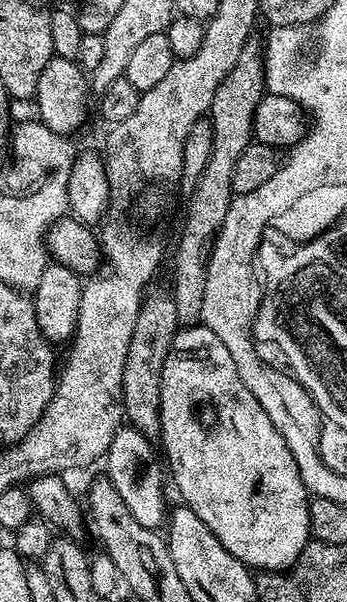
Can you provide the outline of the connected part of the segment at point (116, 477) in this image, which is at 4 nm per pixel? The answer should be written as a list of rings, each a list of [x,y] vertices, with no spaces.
[[[129,426],[119,428],[112,438],[110,449],[106,451],[105,464],[104,475],[116,486],[116,490],[120,490],[120,499],[124,501],[124,506],[128,506],[128,511],[131,512],[132,518],[136,518],[136,522],[147,526],[162,526],[167,523],[165,488],[166,484],[168,488],[168,480],[164,475],[164,464],[160,459],[159,449],[150,439],[135,428]]]

